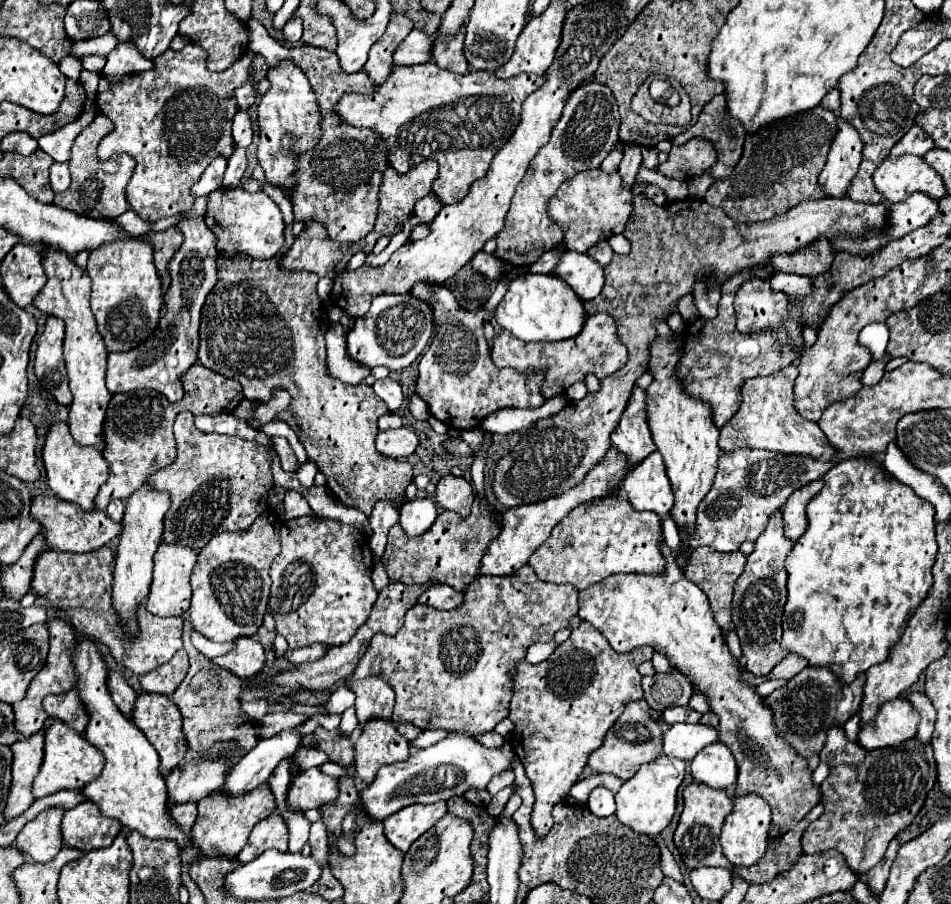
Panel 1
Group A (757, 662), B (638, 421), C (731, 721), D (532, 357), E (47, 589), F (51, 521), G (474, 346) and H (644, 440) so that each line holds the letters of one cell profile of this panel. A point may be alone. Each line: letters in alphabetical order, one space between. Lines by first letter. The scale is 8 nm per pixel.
A
B H
C
D
E
F
G

